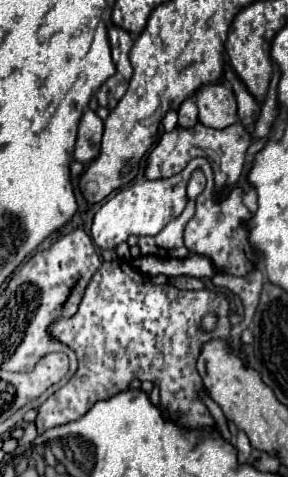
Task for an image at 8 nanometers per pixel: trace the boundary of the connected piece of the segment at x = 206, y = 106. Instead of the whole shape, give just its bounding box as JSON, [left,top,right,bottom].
[195,81,237,129]

